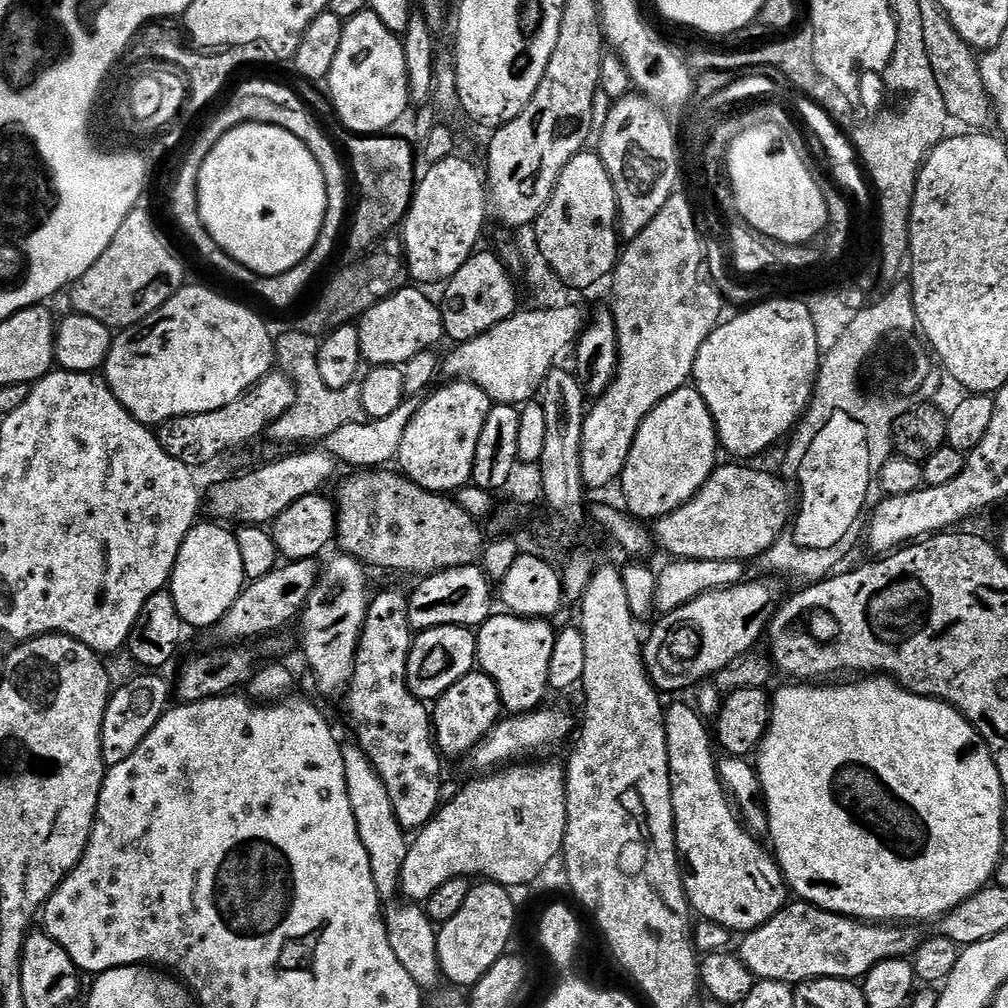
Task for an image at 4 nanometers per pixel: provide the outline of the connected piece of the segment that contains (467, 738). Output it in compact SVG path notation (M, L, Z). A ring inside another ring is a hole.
M479 670L466 674L446 694L434 702L432 713L432 731L436 747L445 757L471 753L476 743L498 723L502 716L502 705L498 686L490 677Z

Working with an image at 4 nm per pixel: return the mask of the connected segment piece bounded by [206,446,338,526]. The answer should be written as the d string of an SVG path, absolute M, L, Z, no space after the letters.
M312 446L307 450L309 452L298 452L294 456L272 460L245 476L218 481L206 492L206 512L212 515L209 517L216 522L233 520L236 526L268 526L287 508L294 506L298 498L317 495L332 479L337 479L338 462L323 447Z

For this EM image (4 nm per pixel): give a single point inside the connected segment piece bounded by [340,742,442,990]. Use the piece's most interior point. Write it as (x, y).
(412, 934)

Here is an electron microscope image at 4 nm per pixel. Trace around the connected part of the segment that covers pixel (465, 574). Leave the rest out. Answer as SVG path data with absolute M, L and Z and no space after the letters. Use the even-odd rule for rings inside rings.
M479 563L461 564L444 572L425 575L408 596L408 620L413 629L423 630L453 624L459 628L479 629L493 615L494 584Z

